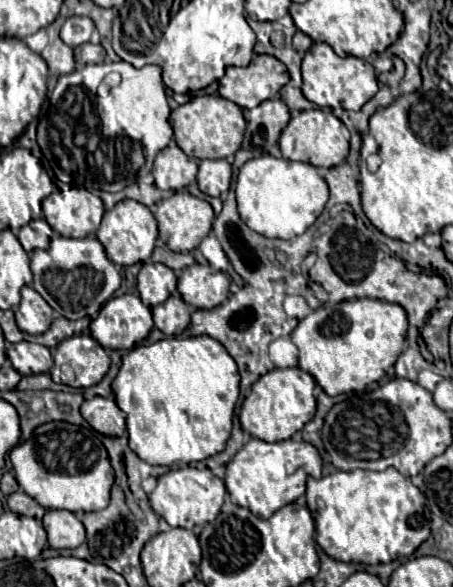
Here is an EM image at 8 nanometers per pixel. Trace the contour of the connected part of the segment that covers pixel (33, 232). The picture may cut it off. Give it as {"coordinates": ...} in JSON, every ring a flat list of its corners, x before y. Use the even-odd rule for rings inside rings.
{"coordinates":[[34,219,26,227,20,229,18,239,26,251,32,249,46,249,52,237,52,228,44,219]]}

